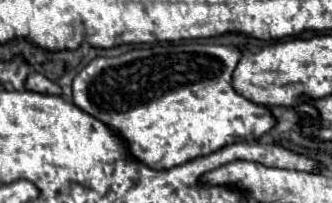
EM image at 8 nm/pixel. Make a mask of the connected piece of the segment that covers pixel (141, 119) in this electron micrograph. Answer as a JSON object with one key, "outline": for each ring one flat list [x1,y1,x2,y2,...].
{"outline":[[196,41,176,45,158,43,144,49,130,49,118,57,96,57,74,77,72,103,116,131,126,143,132,159,138,159,150,169,170,169,196,157,210,155,230,143,256,141,274,125,274,117,268,109,244,99,232,89,230,79,238,59,240,51,236,47]]}

